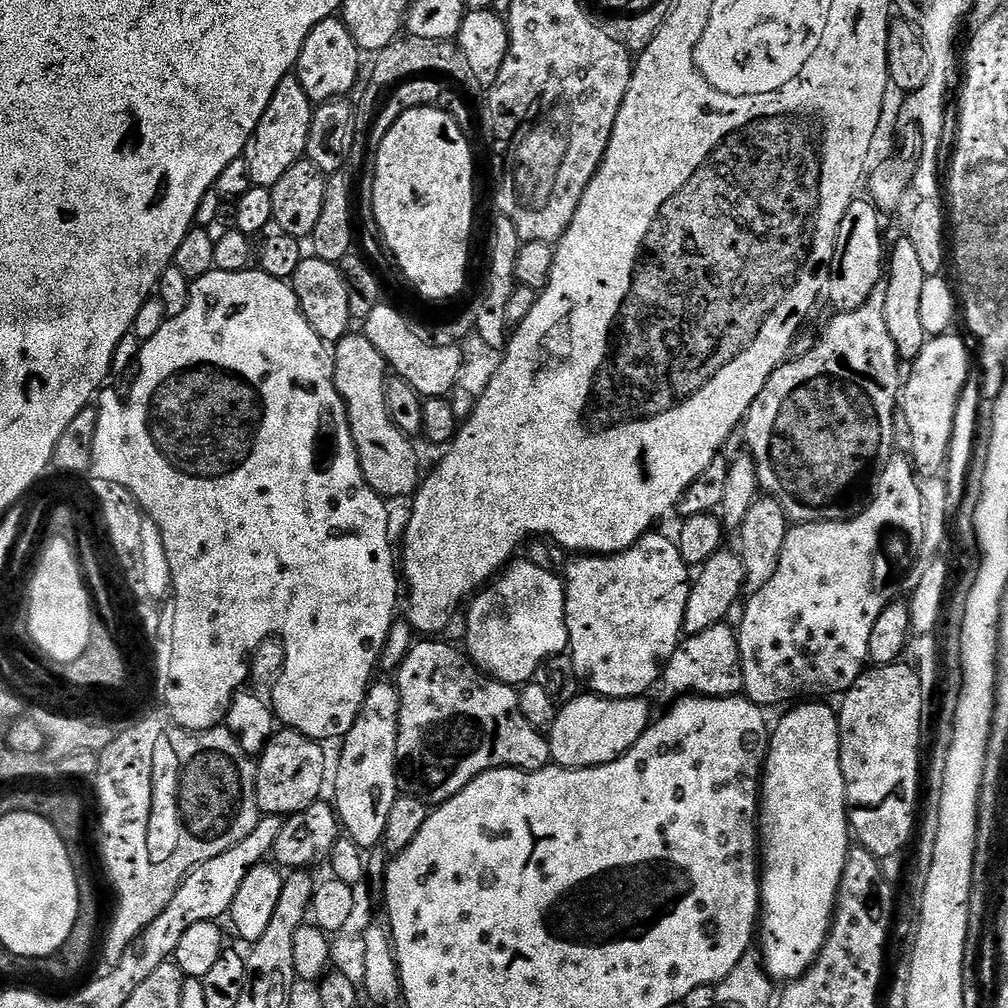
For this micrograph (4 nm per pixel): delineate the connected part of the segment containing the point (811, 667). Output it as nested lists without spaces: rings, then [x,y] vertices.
[[[889,455],[874,481],[876,497],[869,504],[867,501],[853,518],[821,520],[819,524],[789,527],[774,578],[770,578],[762,590],[747,597],[748,605],[744,608],[736,641],[740,651],[740,669],[744,675],[742,692],[755,704],[788,706],[805,698],[839,697],[865,672],[869,663],[870,634],[886,603],[881,591],[872,592],[872,588],[880,588],[874,584],[874,565],[878,563],[876,542],[879,540],[880,527],[883,527],[883,523],[909,525],[912,534],[916,534],[921,531],[926,517],[924,499],[920,493],[922,484],[912,461],[907,455],[896,455]]]

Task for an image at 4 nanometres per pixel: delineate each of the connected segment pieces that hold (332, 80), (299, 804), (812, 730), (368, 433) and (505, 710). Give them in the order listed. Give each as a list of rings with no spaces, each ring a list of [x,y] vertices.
[[[343,19],[323,20],[310,30],[306,46],[302,46],[302,54],[298,54],[294,74],[313,105],[319,106],[328,100],[339,100],[349,95],[348,91],[360,76],[360,59],[360,48],[354,38],[350,38],[350,30],[346,30]]]
[[[281,727],[272,733],[270,742],[255,761],[256,805],[261,816],[285,818],[304,812],[317,803],[324,792],[324,775],[329,775],[330,760],[324,757],[325,745],[311,740],[293,728]]]
[[[800,702],[789,707],[788,712],[781,718],[770,732],[768,755],[764,758],[762,787],[758,801],[758,840],[762,845],[762,875],[760,876],[760,907],[762,909],[762,927],[758,932],[758,944],[764,947],[763,971],[768,971],[779,982],[797,980],[807,972],[808,967],[816,961],[824,949],[824,940],[832,926],[832,918],[836,910],[836,891],[840,888],[840,878],[844,867],[848,864],[850,851],[850,825],[848,823],[848,806],[844,798],[844,779],[840,769],[840,717],[837,709],[828,702]]]
[[[349,334],[334,345],[334,363],[336,365],[336,389],[348,411],[348,425],[354,438],[356,453],[362,466],[362,474],[366,482],[382,497],[411,497],[419,488],[421,473],[416,473],[416,452],[412,449],[413,441],[405,436],[398,426],[392,424],[390,414],[386,410],[386,386],[390,379],[390,369],[384,363],[382,354],[374,350],[374,346],[363,334]]]
[[[420,638],[412,645],[412,649],[404,656],[398,671],[395,673],[394,683],[400,695],[400,709],[398,710],[398,742],[396,743],[396,762],[398,772],[413,784],[415,795],[429,805],[445,804],[454,794],[458,794],[478,774],[489,772],[492,768],[518,768],[521,772],[537,772],[539,768],[549,767],[552,760],[552,747],[548,745],[548,736],[543,731],[535,728],[523,717],[519,709],[519,691],[511,684],[504,684],[501,680],[493,680],[491,676],[484,675],[475,664],[471,663],[459,647],[451,648],[443,644],[440,638]]]

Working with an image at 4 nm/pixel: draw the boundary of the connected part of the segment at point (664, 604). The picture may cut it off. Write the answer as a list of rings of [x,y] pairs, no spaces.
[[[649,531],[634,546],[612,556],[581,555],[568,568],[564,601],[568,647],[581,685],[589,693],[610,700],[634,700],[657,687],[662,669],[680,644],[686,602],[692,592],[690,566],[682,558],[675,539]]]

